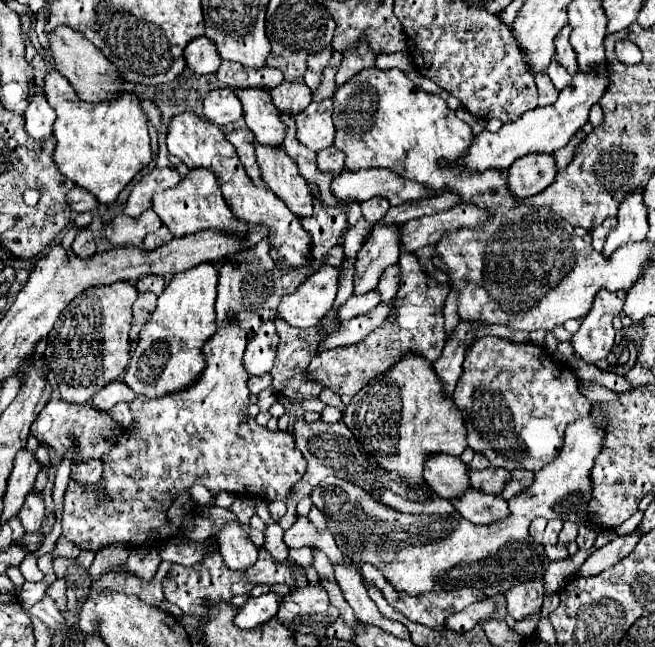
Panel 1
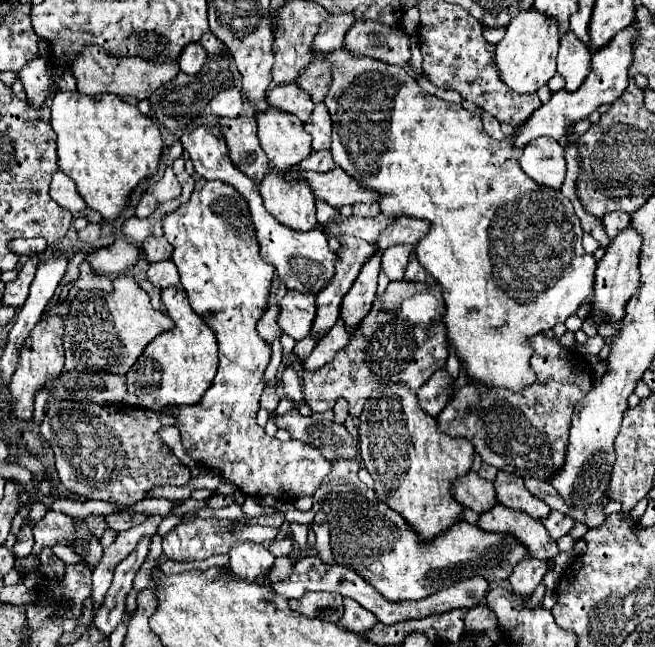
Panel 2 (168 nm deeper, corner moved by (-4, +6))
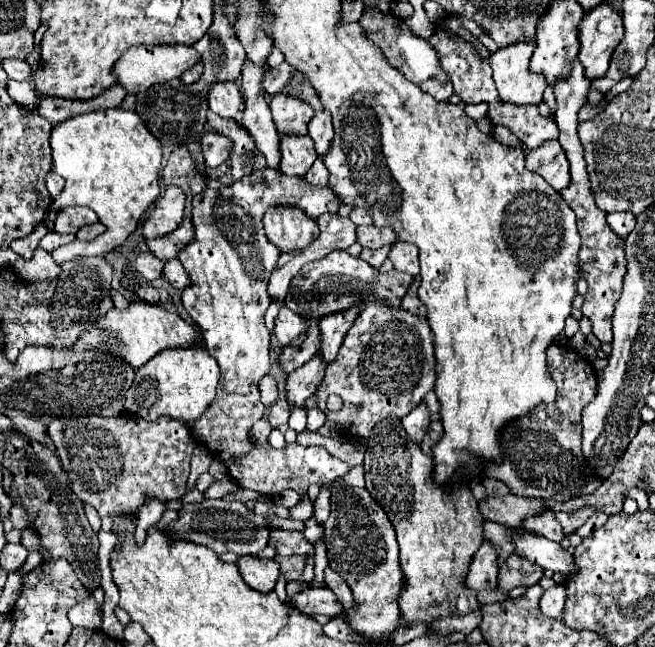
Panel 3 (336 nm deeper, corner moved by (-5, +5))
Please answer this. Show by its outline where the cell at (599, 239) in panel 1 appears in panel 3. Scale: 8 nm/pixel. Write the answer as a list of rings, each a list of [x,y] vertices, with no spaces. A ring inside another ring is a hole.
[[[609,213],[609,215],[607,215],[609,227],[611,227],[619,237],[623,237],[623,239],[633,231],[635,219],[637,219],[637,217],[635,217],[633,213]]]

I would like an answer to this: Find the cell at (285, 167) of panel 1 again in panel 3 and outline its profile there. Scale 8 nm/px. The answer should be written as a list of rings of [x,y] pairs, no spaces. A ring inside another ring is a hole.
[[[269,209],[263,217],[263,229],[269,241],[283,253],[293,249],[305,249],[317,237],[317,223],[301,209]]]

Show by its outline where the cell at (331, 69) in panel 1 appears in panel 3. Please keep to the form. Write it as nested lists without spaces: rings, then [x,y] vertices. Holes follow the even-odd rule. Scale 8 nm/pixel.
[[[295,73],[295,75],[289,79],[289,85],[287,85],[287,95],[297,97],[297,99],[301,99],[301,101],[305,101],[305,103],[309,103],[315,111],[323,109],[323,105],[321,105],[321,101],[319,101],[317,93],[311,89],[309,81],[305,81],[305,79],[301,77],[301,73]]]

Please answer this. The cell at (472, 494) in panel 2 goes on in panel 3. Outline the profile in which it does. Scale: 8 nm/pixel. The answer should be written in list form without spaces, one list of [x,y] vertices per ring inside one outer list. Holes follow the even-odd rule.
[[[507,495],[507,497],[489,497],[487,501],[479,503],[479,511],[489,521],[501,523],[505,527],[521,527],[527,517],[541,515],[549,511],[549,507],[541,499]]]

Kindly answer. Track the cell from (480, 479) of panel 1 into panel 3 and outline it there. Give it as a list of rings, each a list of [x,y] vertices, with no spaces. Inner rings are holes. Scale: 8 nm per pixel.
[[[549,513],[549,517],[533,517],[533,521],[525,521],[523,529],[557,543],[565,537],[559,521],[555,519],[555,513]]]

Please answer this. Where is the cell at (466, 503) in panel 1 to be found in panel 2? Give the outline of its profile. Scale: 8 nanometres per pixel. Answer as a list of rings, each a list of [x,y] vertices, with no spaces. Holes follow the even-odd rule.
[[[494,504],[494,508],[480,514],[478,524],[488,532],[510,532],[518,536],[534,558],[550,560],[558,554],[556,542],[548,536],[548,530],[540,524],[540,520],[534,520],[520,510],[512,510],[504,504]]]

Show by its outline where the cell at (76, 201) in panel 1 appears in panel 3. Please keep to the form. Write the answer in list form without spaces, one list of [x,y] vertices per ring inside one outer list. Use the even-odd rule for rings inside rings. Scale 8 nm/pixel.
[[[49,171],[45,179],[47,179],[47,191],[51,193],[51,197],[55,197],[57,193],[61,193],[61,189],[63,189],[65,181],[61,181],[61,177],[57,177],[57,173]]]

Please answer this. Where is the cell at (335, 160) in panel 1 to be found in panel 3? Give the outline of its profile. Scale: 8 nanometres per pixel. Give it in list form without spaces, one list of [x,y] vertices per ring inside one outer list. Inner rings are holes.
[[[317,159],[317,161],[313,163],[313,167],[309,169],[309,173],[305,175],[305,179],[307,179],[311,185],[321,185],[321,187],[327,185],[327,177],[329,177],[329,171],[325,169],[325,165],[321,165],[321,159]]]

